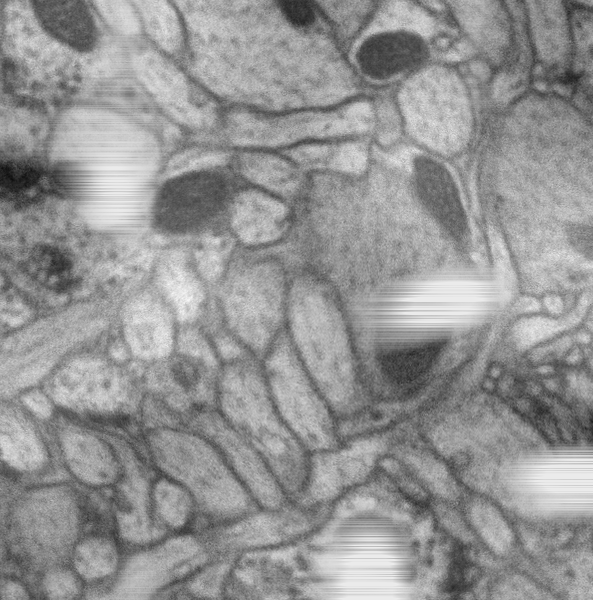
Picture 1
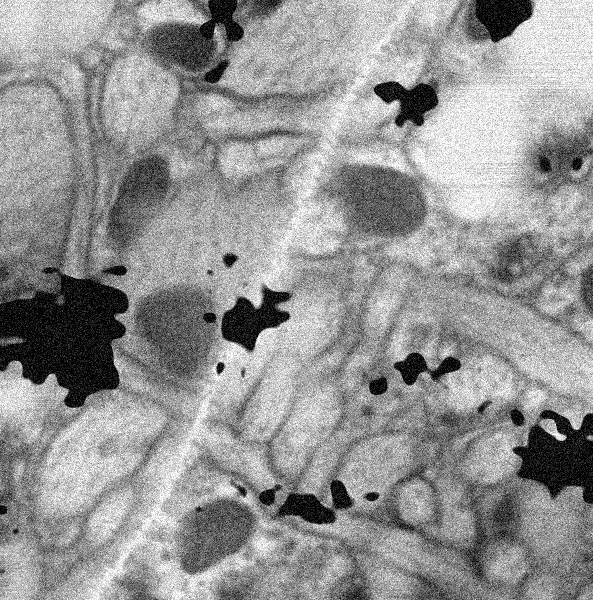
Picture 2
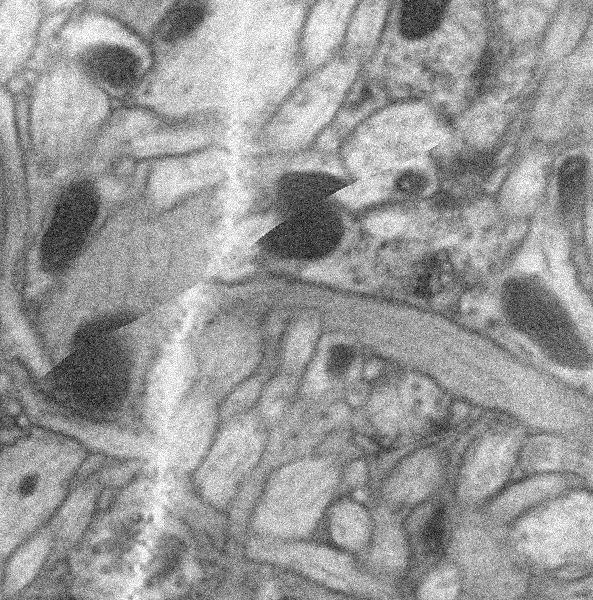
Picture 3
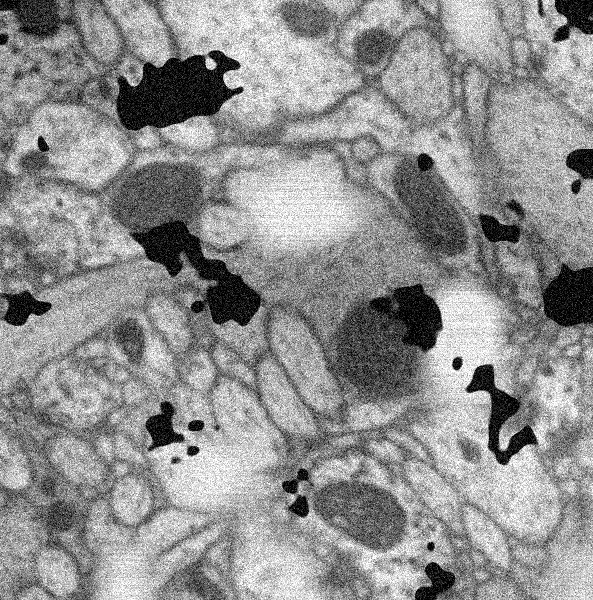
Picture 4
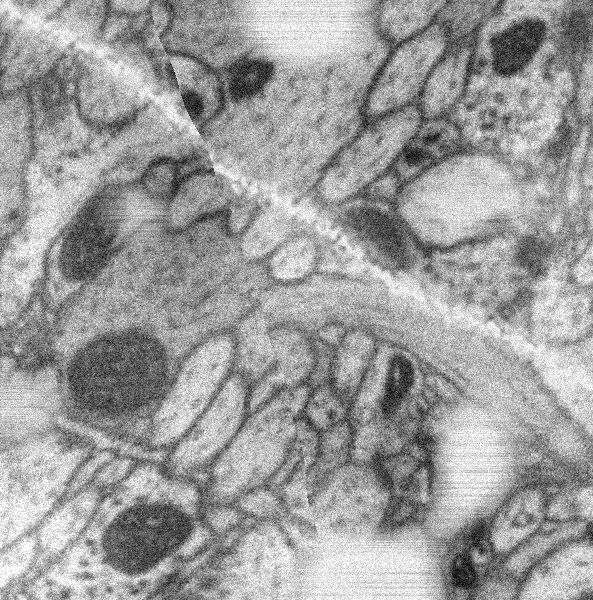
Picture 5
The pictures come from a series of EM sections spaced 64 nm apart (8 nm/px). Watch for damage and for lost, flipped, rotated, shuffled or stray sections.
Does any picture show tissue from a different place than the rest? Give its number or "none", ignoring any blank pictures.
none

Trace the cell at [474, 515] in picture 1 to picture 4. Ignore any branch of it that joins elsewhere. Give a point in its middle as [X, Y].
[486, 536]

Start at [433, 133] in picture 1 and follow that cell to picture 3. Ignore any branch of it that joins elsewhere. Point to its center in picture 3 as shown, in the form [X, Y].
[65, 109]

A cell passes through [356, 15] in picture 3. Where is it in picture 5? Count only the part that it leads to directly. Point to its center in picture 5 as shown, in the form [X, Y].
[443, 84]

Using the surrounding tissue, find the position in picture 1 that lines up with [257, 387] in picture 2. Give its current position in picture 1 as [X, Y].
[313, 390]

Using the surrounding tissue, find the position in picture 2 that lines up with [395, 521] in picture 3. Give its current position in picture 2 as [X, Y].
[464, 503]

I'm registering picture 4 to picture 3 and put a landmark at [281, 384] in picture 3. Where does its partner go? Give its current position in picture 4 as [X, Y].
[187, 348]

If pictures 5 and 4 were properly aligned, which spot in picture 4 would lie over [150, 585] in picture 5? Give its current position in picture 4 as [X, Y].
[363, 559]

